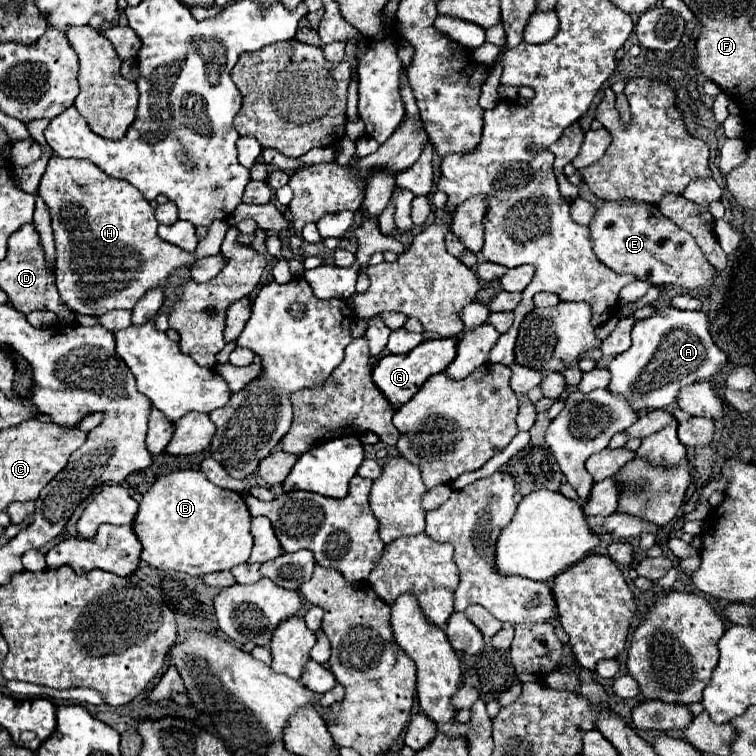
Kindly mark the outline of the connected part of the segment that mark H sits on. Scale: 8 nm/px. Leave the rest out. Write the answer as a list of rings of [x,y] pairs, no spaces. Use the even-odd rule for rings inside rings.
[[[53,156],[37,194],[51,212],[57,248],[57,292],[61,302],[71,308],[71,312],[77,310],[77,314],[103,316],[115,308],[131,310],[147,290],[163,286],[175,268],[195,258],[218,254],[225,232],[229,230],[225,220],[215,220],[215,228],[207,230],[197,250],[193,254],[183,252],[157,236],[159,222],[153,216],[153,206],[135,186],[107,176],[87,160]]]

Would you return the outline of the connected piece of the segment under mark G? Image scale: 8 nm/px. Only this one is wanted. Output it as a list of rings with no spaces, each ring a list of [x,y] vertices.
[[[441,338],[441,340],[425,340],[419,346],[415,346],[411,352],[407,354],[387,354],[383,358],[379,358],[373,364],[373,384],[381,390],[381,394],[387,398],[387,402],[393,408],[403,406],[405,402],[409,402],[413,398],[413,394],[421,388],[421,384],[437,372],[443,372],[455,358],[455,344],[457,338]]]

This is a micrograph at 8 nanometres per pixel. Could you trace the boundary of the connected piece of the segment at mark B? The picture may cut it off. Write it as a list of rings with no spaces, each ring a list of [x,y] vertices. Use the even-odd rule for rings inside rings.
[[[179,470],[161,476],[143,496],[133,530],[143,544],[141,560],[149,566],[203,576],[249,560],[253,548],[249,522],[251,516],[241,494],[217,488],[201,470]]]

